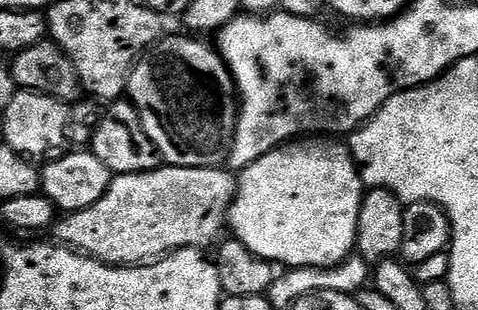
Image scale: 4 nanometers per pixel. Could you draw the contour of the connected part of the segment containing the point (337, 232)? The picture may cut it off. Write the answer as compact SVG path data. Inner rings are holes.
M305 136L266 152L266 156L239 171L236 199L228 209L227 220L236 239L246 244L250 252L284 268L339 266L349 257L356 245L358 216L366 187L360 180L360 168L351 149L340 142L343 141L332 136Z

